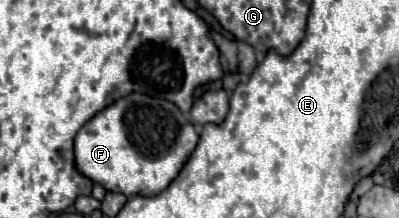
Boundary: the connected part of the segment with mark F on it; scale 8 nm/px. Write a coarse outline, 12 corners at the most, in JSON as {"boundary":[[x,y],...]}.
{"boundary":[[130,93],[74,139],[76,171],[156,195],[198,143],[160,97]]}

